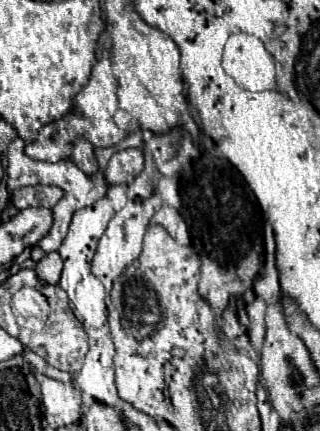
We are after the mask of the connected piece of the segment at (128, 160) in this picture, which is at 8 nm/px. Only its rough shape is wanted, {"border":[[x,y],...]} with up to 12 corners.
{"border":[[141,150],[115,152],[103,170],[109,186],[133,182],[143,170]]}

